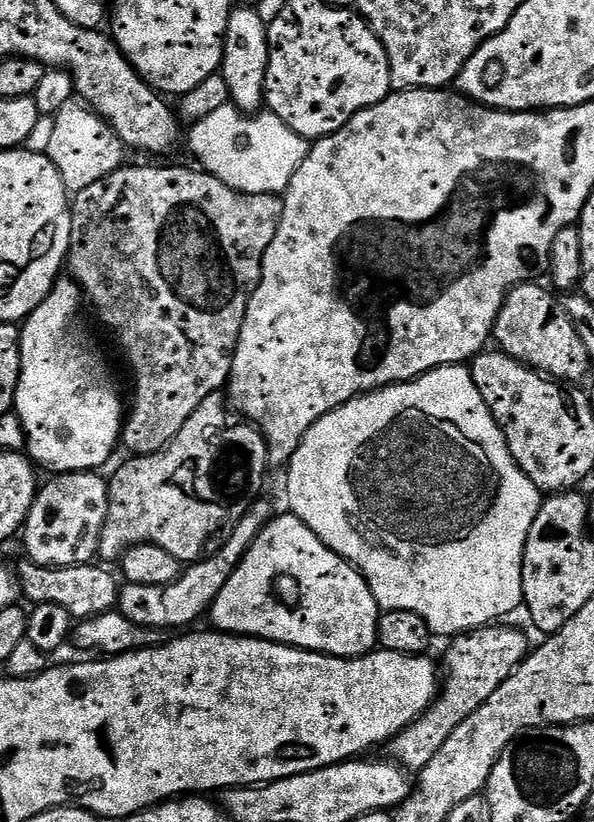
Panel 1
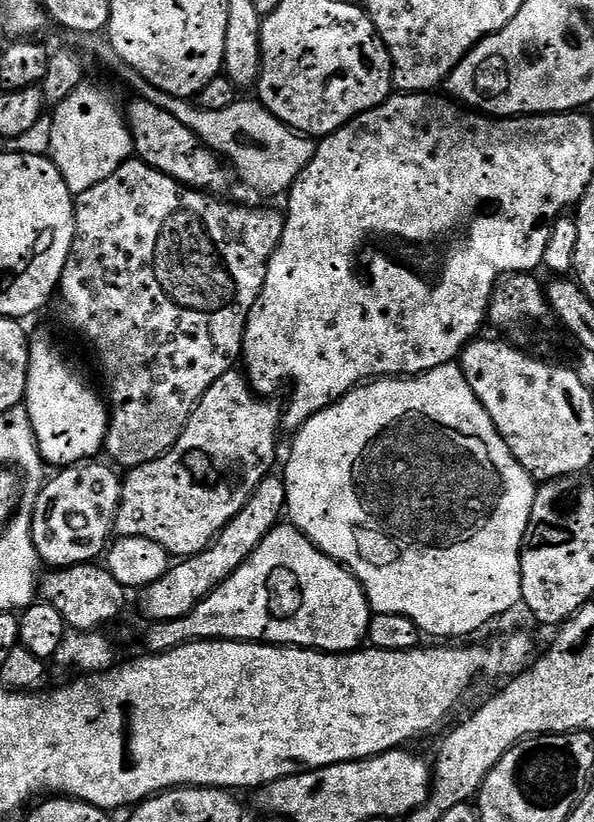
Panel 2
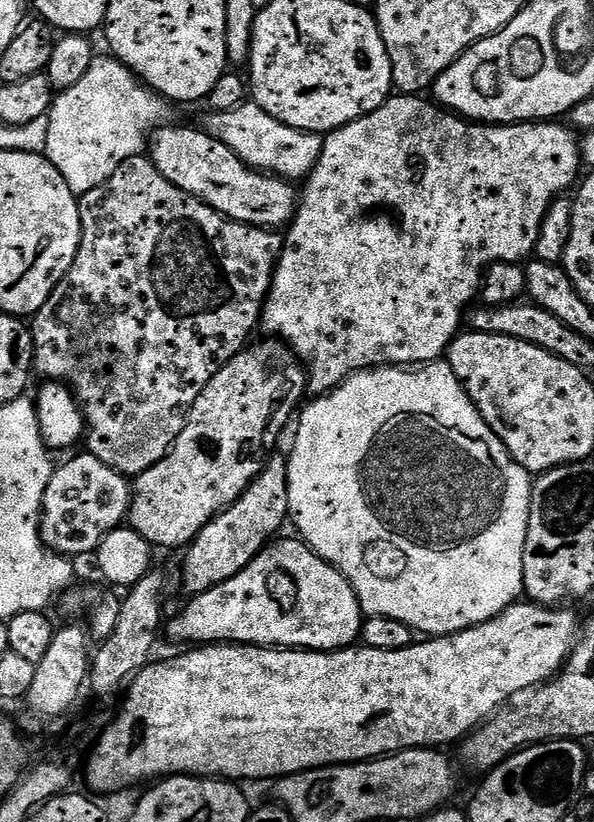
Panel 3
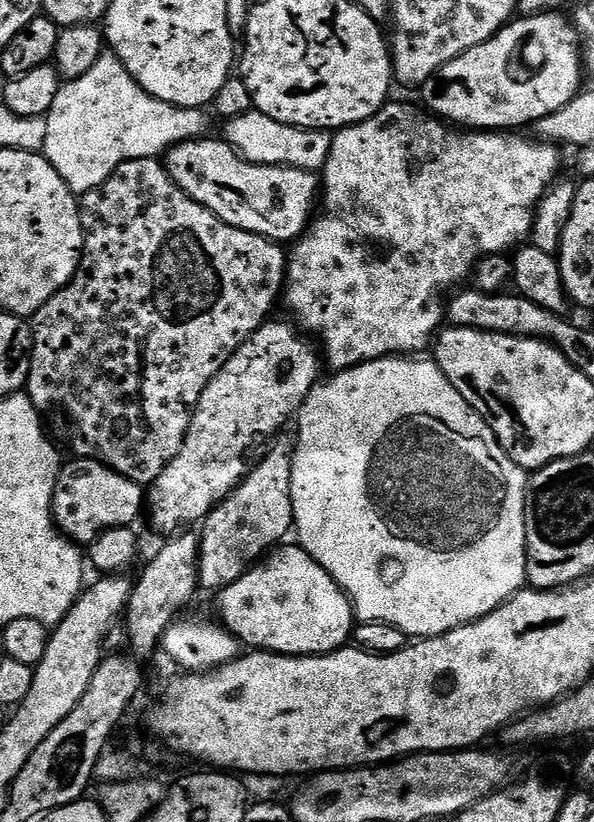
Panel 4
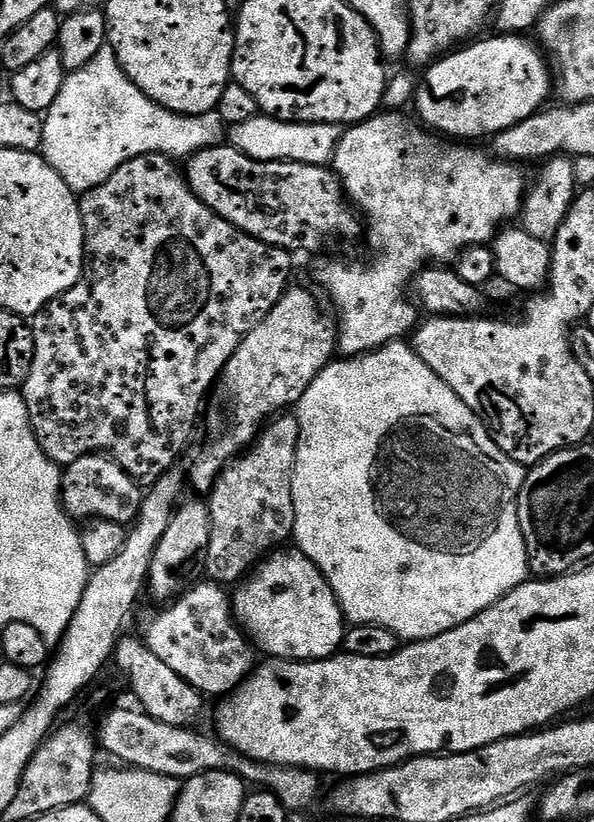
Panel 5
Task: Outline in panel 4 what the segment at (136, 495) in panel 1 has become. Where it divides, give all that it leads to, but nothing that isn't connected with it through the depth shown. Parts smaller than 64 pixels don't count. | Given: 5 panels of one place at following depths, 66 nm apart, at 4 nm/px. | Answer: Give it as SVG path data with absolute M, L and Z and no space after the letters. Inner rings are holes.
M269 319L258 331L250 334L250 338L238 346L230 362L226 362L226 366L210 378L206 390L202 390L182 450L178 450L174 462L170 462L170 466L166 466L166 470L162 470L162 474L150 485L146 496L147 511L152 511L152 524L158 531L176 534L192 526L195 520L196 523L203 521L217 504L221 504L238 487L253 466L264 459L265 452L279 437L276 435L283 430L284 423L299 413L310 390L321 379L322 356L317 345L305 338L295 323L287 324L276 319Z

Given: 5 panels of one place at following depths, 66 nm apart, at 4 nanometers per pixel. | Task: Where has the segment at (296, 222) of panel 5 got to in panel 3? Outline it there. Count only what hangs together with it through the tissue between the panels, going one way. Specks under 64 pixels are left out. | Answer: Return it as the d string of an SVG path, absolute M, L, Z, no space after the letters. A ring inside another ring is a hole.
M160 126L150 136L150 159L152 165L166 178L166 182L174 182L186 194L198 198L204 204L208 204L215 212L221 212L229 220L236 220L239 224L252 224L255 228L266 228L269 230L280 230L292 223L292 217L296 214L298 207L298 192L296 192L289 181L273 176L267 172L261 172L250 168L230 150L230 146L222 146L218 138L204 131L203 127L196 128L168 128Z

